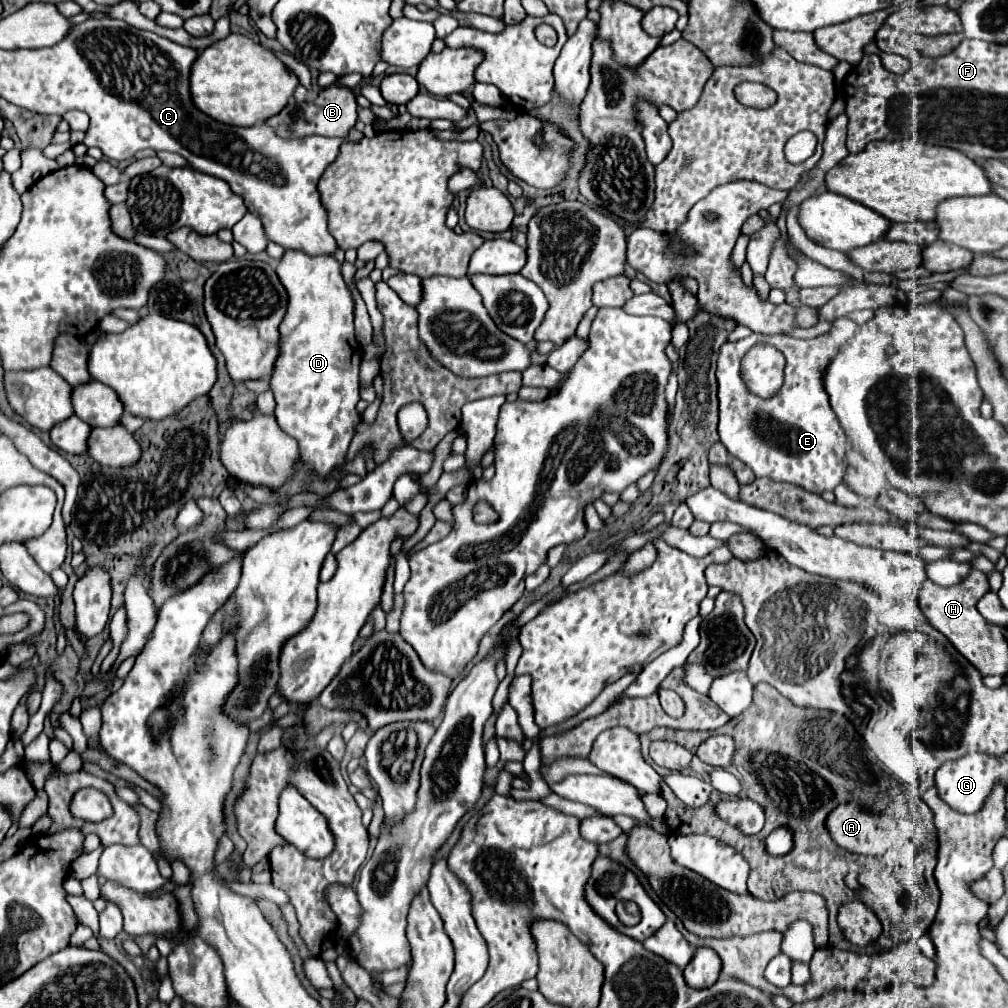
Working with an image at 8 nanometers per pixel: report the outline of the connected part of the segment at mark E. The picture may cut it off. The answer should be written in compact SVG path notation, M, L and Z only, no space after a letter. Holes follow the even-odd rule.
M840 318L826 334L812 340L752 334L744 340L722 344L716 364L720 442L732 456L748 464L756 478L792 482L814 494L834 490L836 484L844 482L844 452L848 448L848 438L844 436L844 430L840 428L840 422L828 404L828 394L824 390L824 370L840 352L840 348L854 336L856 328L858 324L854 320ZM754 340L762 340L778 348L786 358L784 384L770 400L762 400L752 394L740 376L740 362L754 346Z

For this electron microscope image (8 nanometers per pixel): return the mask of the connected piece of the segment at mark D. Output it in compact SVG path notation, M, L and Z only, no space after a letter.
M288 250L280 258L276 272L282 284L288 288L288 312L280 324L282 334L282 352L280 360L276 362L276 372L270 378L272 392L276 398L276 420L278 426L294 436L300 444L302 464L294 474L294 480L278 488L276 494L292 496L298 492L316 492L328 496L336 490L336 480L320 480L326 478L334 466L344 464L350 440L360 424L360 414L356 412L356 404L360 400L358 388L358 370L362 360L362 348L358 352L358 340L354 336L354 300L348 284L342 276L342 262L338 262L332 254L324 256L310 256L302 250Z

